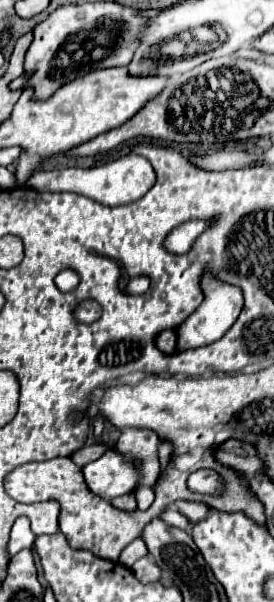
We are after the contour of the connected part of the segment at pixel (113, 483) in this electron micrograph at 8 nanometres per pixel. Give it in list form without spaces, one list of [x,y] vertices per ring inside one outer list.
[[[108,449],[108,453],[104,453],[100,459],[88,463],[82,473],[88,489],[106,501],[130,493],[138,483],[136,465],[126,461],[114,449]]]

